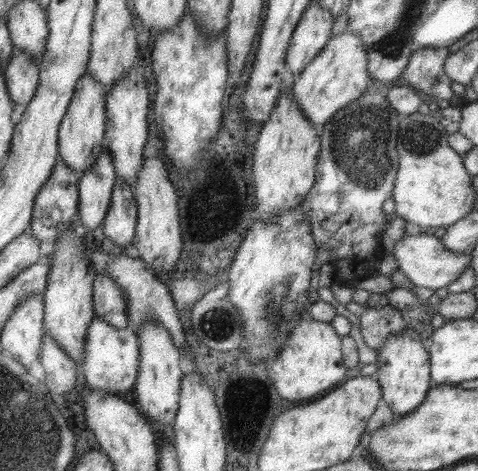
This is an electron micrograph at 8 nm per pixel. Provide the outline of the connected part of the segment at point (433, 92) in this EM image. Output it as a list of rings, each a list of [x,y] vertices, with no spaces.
[[[447,47],[417,49],[409,58],[402,76],[424,98],[450,101],[454,94],[451,91],[452,80],[444,71],[449,55]]]

